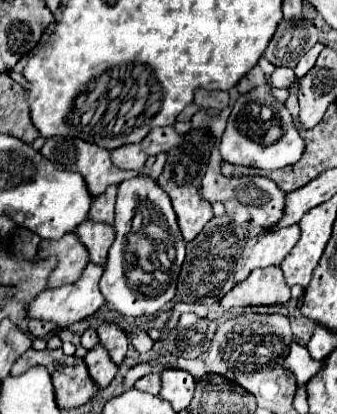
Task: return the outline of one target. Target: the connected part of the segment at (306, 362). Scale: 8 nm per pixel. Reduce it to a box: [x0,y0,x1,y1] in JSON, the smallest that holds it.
[283,343,321,385]

